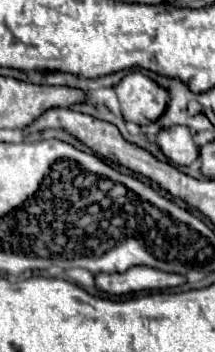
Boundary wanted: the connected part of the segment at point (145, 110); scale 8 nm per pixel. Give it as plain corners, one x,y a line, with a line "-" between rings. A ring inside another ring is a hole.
131,71
127,77
123,77
115,85
115,91
119,95
123,119
137,125
157,121
169,103
169,91
141,71

